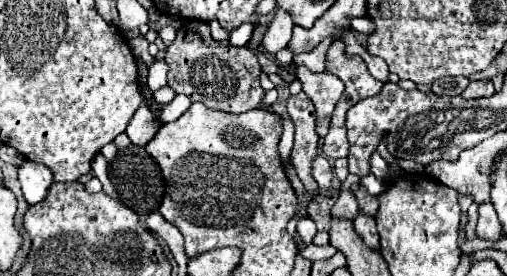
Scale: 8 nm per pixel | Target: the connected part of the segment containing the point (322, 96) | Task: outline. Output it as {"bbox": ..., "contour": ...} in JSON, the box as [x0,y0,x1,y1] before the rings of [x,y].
{"bbox":[296,66,344,138],"contour":[[[304,66],[296,68],[296,76],[302,82],[302,90],[316,106],[316,130],[324,138],[330,126],[330,114],[344,92],[344,84],[330,72],[314,74]]]}

